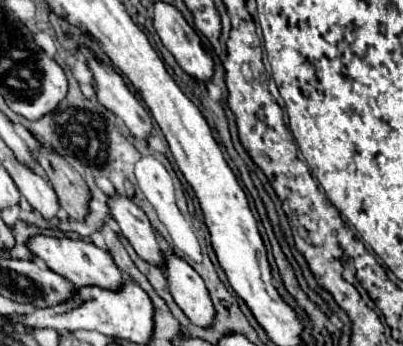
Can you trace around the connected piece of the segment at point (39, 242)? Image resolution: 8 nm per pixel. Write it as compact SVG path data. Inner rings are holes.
M36 234L30 236L26 242L26 248L30 254L38 260L42 260L50 270L60 274L64 280L68 280L74 286L84 286L84 284L94 284L102 288L118 288L122 282L122 272L110 258L110 254L92 242L86 242L82 238L56 238L56 236L46 236L46 234Z

